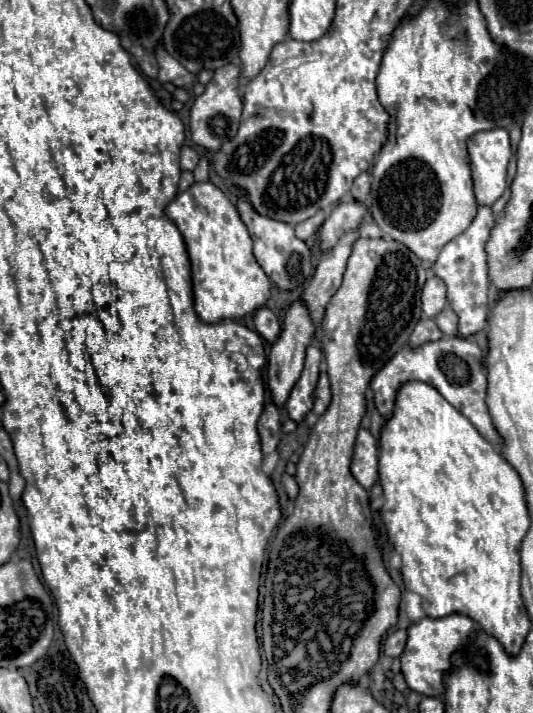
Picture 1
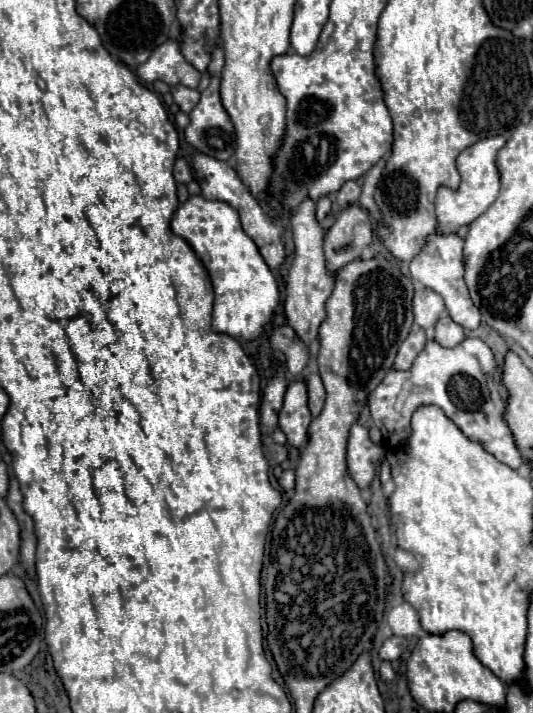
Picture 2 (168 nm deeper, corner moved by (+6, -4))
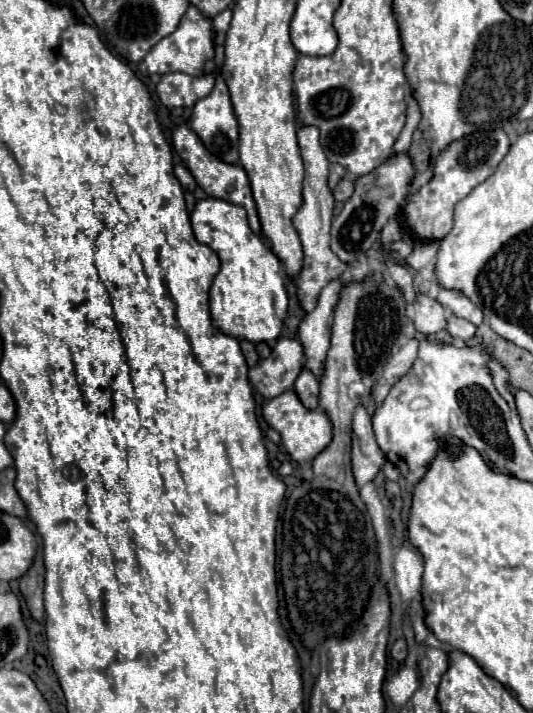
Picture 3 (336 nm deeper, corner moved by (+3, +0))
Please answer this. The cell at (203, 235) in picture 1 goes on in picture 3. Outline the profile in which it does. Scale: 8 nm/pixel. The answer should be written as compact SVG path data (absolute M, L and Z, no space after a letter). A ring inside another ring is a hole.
M205 198L195 204L191 226L195 238L201 244L207 244L221 260L221 270L209 290L213 326L227 336L255 344L277 340L287 314L287 290L281 262L259 240L259 236L251 232L245 208L227 200Z

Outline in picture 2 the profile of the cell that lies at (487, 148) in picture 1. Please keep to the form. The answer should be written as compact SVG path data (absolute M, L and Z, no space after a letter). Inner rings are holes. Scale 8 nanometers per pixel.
M490 136L462 150L456 158L460 172L460 186L456 190L442 188L436 192L436 234L450 234L460 226L470 224L496 200L500 188L500 172L496 168L496 154L506 144L504 136Z

